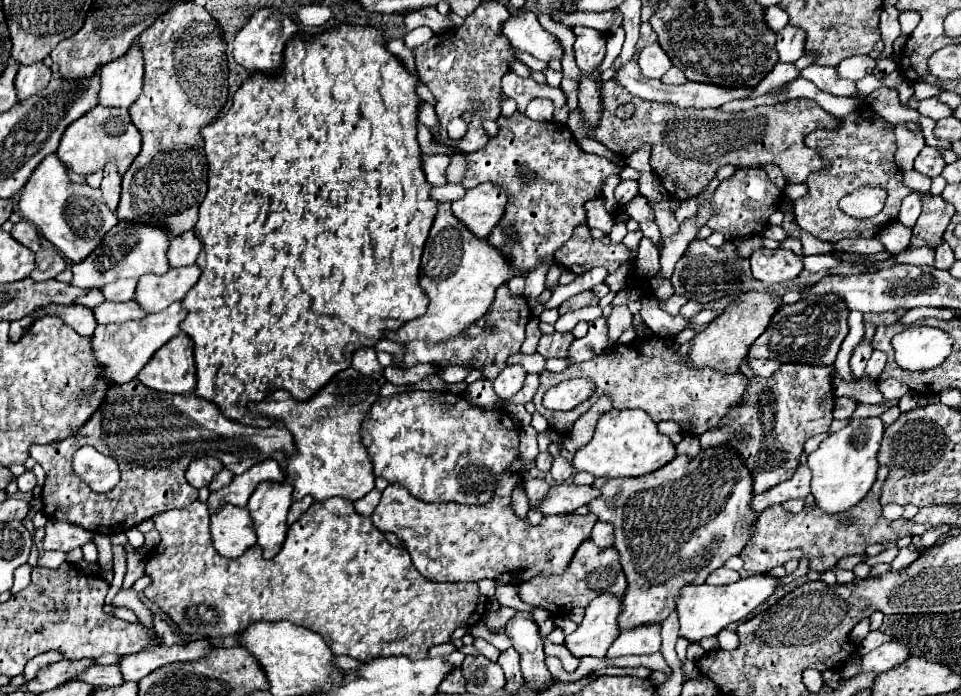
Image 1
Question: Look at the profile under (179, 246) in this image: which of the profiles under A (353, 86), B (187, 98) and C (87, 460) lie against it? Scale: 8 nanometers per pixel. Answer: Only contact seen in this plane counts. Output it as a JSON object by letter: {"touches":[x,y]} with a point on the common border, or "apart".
{"A":{"touches":[200,242]},"B":{"touches":[182,233]},"C":"apart"}

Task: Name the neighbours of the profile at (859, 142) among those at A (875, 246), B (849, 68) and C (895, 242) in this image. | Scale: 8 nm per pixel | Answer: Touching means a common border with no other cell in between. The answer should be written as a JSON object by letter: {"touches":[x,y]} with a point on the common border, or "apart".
{"A":{"touches":[855,238]},"B":"apart","C":{"touches":[885,225]}}

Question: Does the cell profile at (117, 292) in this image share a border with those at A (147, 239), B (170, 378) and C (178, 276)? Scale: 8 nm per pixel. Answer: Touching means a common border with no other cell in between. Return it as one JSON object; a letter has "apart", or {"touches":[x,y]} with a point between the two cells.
{"A":{"touches":[119,280]},"B":"apart","C":{"touches":[135,288]}}

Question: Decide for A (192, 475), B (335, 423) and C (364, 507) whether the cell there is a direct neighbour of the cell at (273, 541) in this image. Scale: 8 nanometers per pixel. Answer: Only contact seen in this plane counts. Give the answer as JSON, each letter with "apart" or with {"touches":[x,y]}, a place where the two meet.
{"A":"apart","B":{"touches":[292,489]},"C":"apart"}

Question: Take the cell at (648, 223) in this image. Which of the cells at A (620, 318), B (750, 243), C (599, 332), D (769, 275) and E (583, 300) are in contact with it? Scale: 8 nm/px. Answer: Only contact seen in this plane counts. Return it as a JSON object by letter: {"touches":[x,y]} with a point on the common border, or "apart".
{"A":"apart","B":"apart","C":"apart","D":"apart","E":"apart"}

